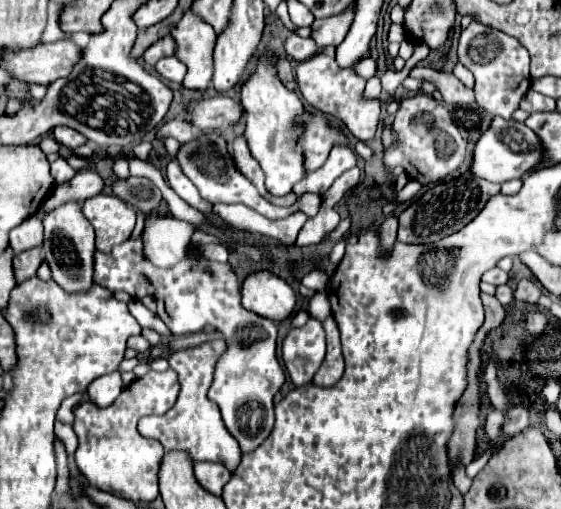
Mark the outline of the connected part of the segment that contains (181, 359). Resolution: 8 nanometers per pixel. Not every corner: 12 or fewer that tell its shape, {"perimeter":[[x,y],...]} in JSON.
{"perimeter":[[222,339],[170,355],[180,395],[138,431],[194,461],[240,463],[206,391]]}

